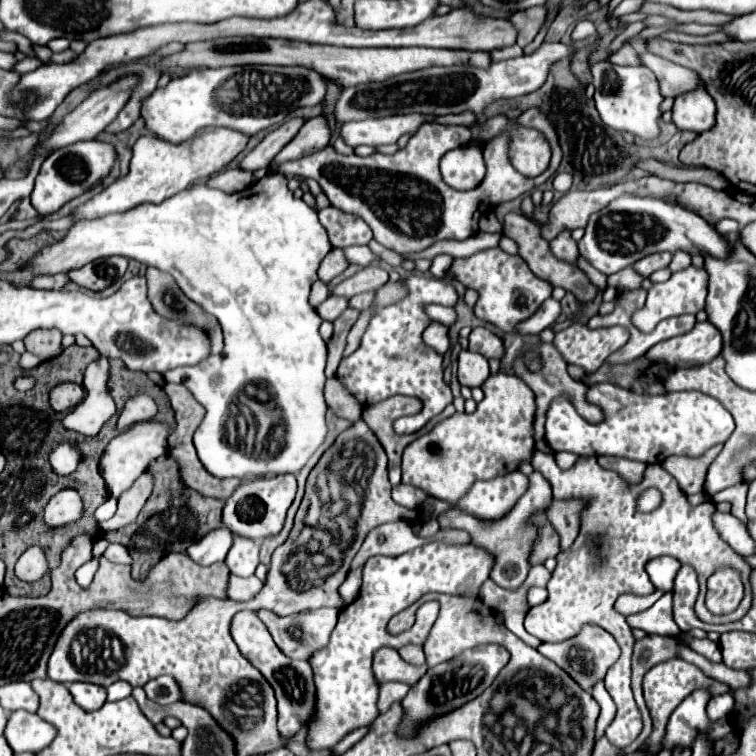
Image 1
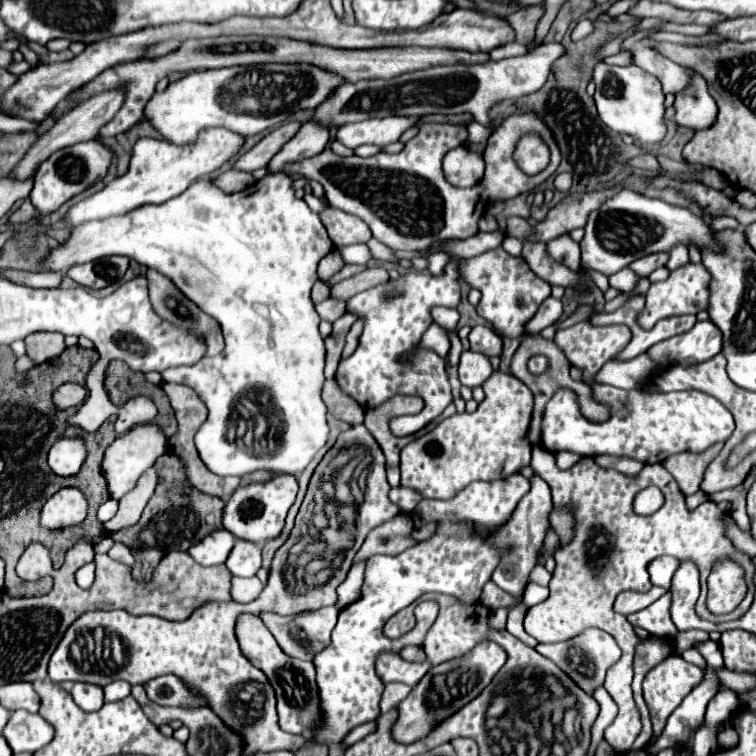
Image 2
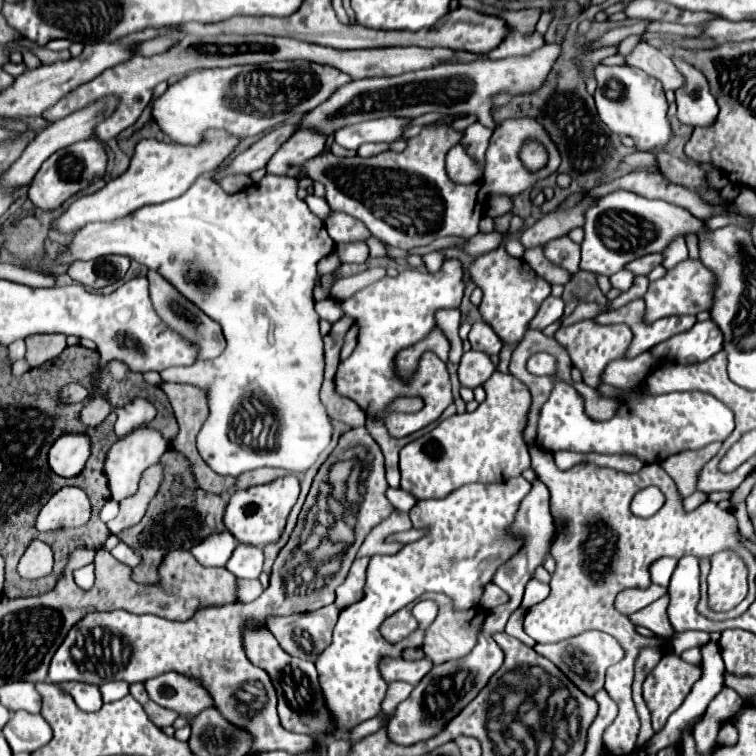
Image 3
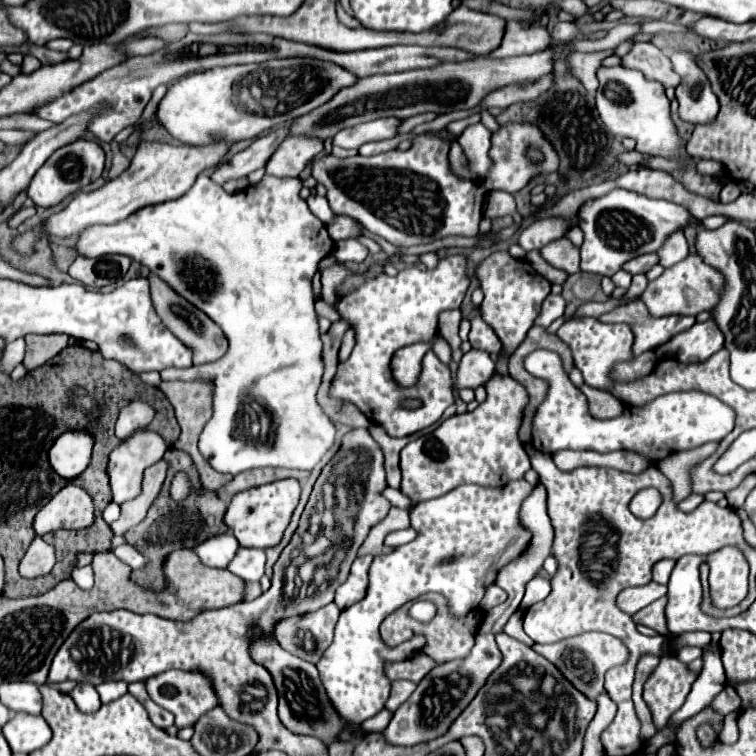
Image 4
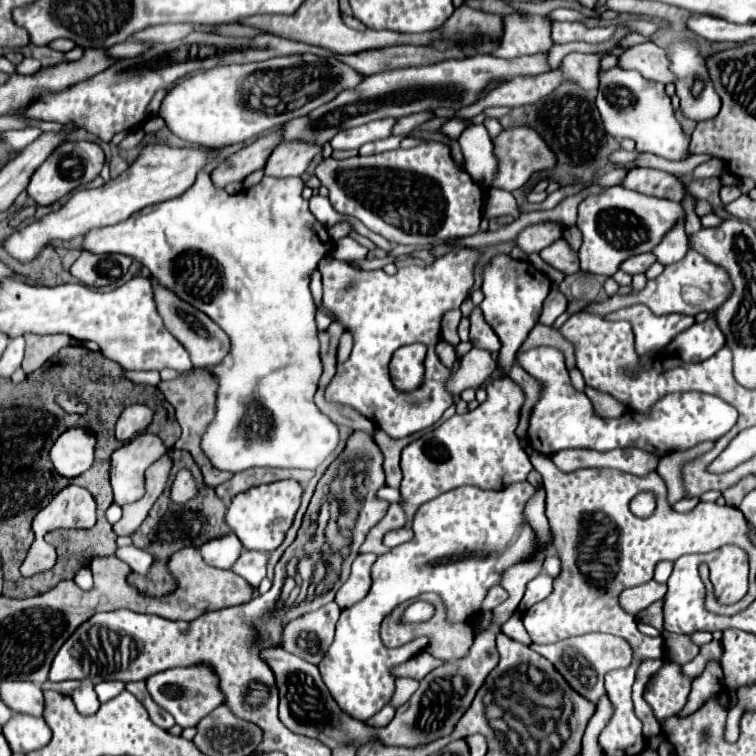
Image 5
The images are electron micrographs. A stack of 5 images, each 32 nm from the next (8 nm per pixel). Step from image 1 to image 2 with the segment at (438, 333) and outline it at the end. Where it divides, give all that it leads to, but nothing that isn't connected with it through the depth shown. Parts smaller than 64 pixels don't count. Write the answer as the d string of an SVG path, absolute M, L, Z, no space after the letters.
M432 324L422 338L422 346L428 348L428 350L434 350L440 358L446 360L448 350L450 350L450 340L448 340L444 328L440 328L438 324Z

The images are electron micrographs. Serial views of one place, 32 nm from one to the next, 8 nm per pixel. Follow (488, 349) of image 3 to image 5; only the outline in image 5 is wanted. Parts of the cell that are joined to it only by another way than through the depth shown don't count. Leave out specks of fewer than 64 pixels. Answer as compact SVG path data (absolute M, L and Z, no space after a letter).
M474 308L470 312L470 342L476 348L484 348L488 352L498 352L500 350L500 340L494 334L494 330L488 326L488 322L482 316L480 308Z

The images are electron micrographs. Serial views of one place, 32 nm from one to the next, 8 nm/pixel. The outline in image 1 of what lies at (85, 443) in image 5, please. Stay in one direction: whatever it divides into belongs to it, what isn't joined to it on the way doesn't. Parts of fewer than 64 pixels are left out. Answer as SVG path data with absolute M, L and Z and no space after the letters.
M60 442L50 452L52 470L60 476L72 474L76 470L76 466L80 464L80 460L82 460L82 452L76 442Z

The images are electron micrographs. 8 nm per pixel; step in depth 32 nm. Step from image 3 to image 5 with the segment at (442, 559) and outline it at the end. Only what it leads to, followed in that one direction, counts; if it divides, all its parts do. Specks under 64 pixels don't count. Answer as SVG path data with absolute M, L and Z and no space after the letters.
M520 482L512 484L500 492L494 490L480 490L474 486L460 486L454 490L448 490L440 494L438 498L426 502L420 506L420 512L416 512L412 530L414 538L410 542L404 542L390 552L378 556L378 560L372 566L372 588L364 600L358 604L344 608L336 626L336 638L324 656L324 660L318 664L320 674L336 702L344 712L350 712L358 720L368 720L372 718L384 704L390 702L394 694L394 680L396 676L392 674L394 666L400 666L408 662L412 656L422 652L428 646L428 638L416 638L414 642L408 642L400 648L386 648L380 640L380 622L398 606L398 602L404 602L404 598L416 598L424 592L434 592L442 598L446 606L446 616L448 622L458 624L466 622L468 618L476 616L482 610L482 602L490 588L500 586L502 576L508 568L514 564L530 560L538 550L540 542L534 532L534 528L528 524L524 508L526 502L536 494L536 488L530 482Z

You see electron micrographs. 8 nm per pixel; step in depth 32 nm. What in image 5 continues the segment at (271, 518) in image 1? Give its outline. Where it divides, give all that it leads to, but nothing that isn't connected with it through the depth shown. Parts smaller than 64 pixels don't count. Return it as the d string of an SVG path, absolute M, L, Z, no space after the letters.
M280 480L272 484L254 486L242 494L238 494L232 504L228 506L226 522L232 528L232 532L240 538L246 550L260 550L260 552L272 552L276 550L290 530L294 516L302 502L302 486L296 480Z

